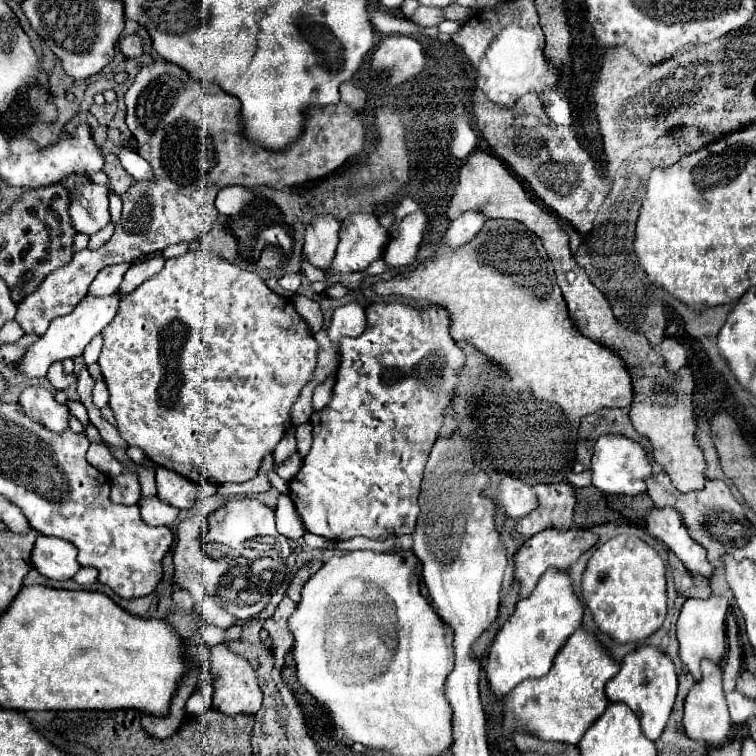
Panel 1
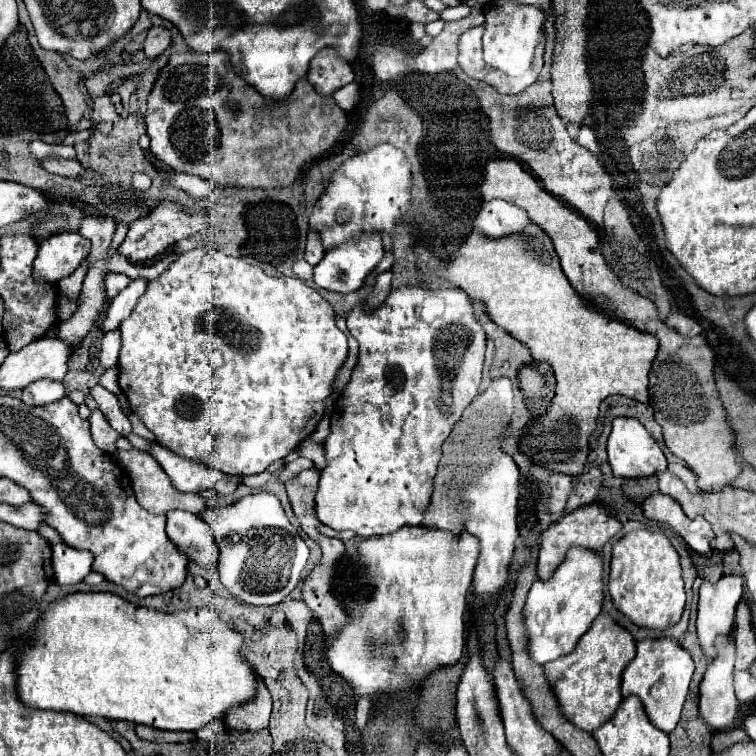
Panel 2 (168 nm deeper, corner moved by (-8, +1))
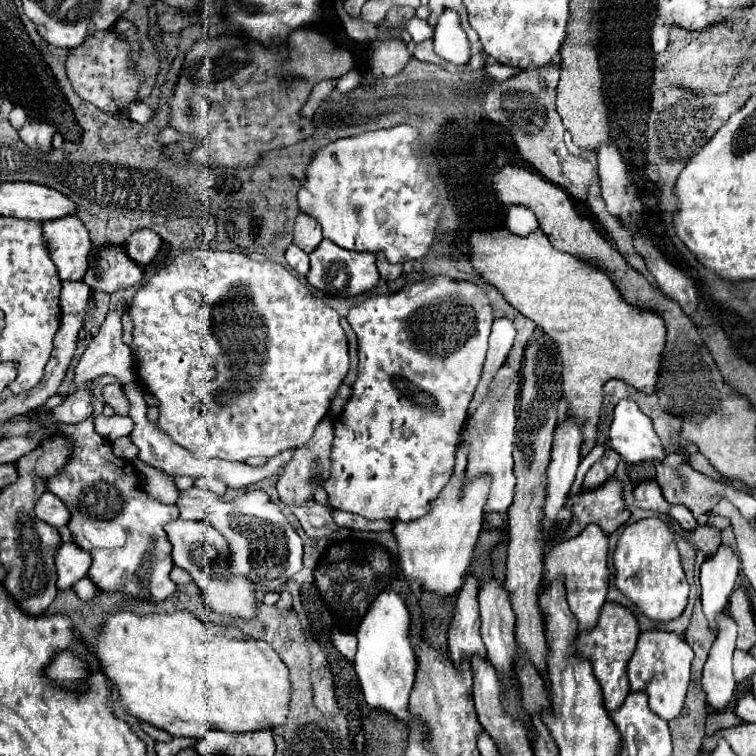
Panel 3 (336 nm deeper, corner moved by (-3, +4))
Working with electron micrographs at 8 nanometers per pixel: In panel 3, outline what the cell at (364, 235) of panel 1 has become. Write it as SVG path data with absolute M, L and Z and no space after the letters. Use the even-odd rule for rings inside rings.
M323 239L319 243L319 247L309 257L311 257L311 271L307 273L307 281L313 287L325 291L327 295L355 297L355 295L373 291L379 283L379 271L375 267L375 255L347 251L347 249L341 249L339 245L335 245L333 241Z

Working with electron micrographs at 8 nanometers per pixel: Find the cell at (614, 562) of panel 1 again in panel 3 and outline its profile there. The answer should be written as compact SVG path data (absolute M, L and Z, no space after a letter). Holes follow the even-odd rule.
M659 517L641 519L625 527L617 543L613 563L617 569L615 581L619 591L623 591L649 619L673 621L685 611L689 597L689 583L681 567L673 531Z

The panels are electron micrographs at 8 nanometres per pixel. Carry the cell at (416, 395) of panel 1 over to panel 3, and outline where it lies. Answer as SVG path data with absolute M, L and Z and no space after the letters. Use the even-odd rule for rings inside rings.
M437 275L427 281L405 285L399 293L393 293L387 297L381 297L381 295L369 297L367 301L355 305L349 311L347 321L351 323L351 327L357 335L357 341L359 341L359 377L353 385L351 399L347 401L339 419L335 421L335 439L333 439L333 449L331 449L331 477L325 483L325 491L327 491L329 501L335 509L357 513L367 519L389 519L389 521L419 519L429 511L431 503L439 497L441 489L447 485L447 481L453 475L459 435L461 435L461 429L463 429L463 423L467 417L467 407L469 407L475 387L481 379L481 369L483 369L485 355L487 355L487 337L491 333L493 307L489 305L487 293L481 287L477 287L475 283L457 281L447 275Z

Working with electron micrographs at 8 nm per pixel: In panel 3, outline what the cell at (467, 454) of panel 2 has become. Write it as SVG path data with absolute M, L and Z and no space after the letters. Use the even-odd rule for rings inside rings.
M503 365L495 379L491 381L489 393L485 401L479 405L475 415L469 419L469 423L463 427L461 443L469 445L469 467L467 467L467 479L475 479L481 475L491 475L491 491L485 505L485 513L497 511L507 513L511 501L513 501L513 489L515 489L515 475L513 475L513 443L515 443L515 405L517 405L517 393L523 385L523 377L519 371L515 371L511 365Z

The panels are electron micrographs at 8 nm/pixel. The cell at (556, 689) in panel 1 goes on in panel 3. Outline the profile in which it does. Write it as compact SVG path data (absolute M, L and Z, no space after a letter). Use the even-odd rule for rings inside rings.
M607 601L603 605L597 625L579 635L579 653L587 655L591 659L595 677L603 689L605 707L609 711L619 709L619 705L623 705L627 693L631 691L629 679L627 679L627 663L635 651L637 637L639 637L639 625L637 625L635 615L627 607L623 607L619 603L611 603L611 601Z

